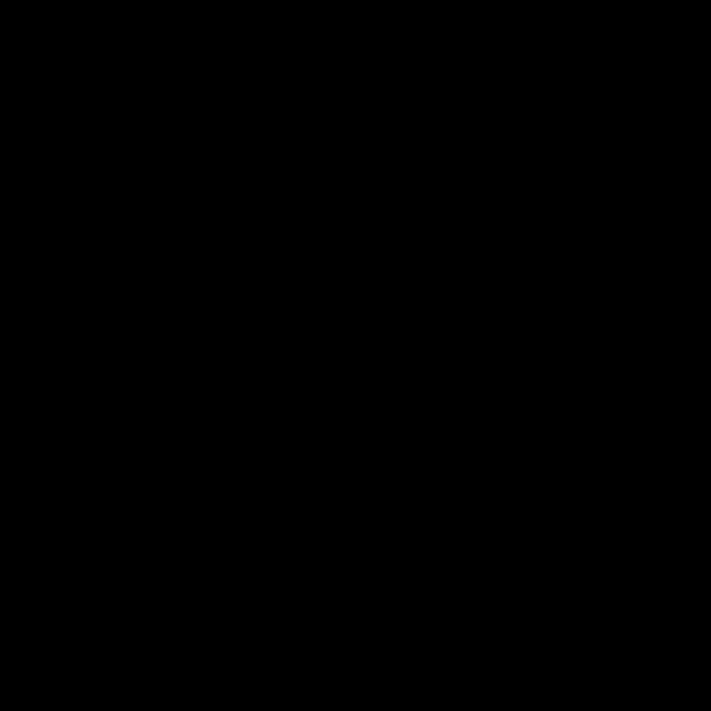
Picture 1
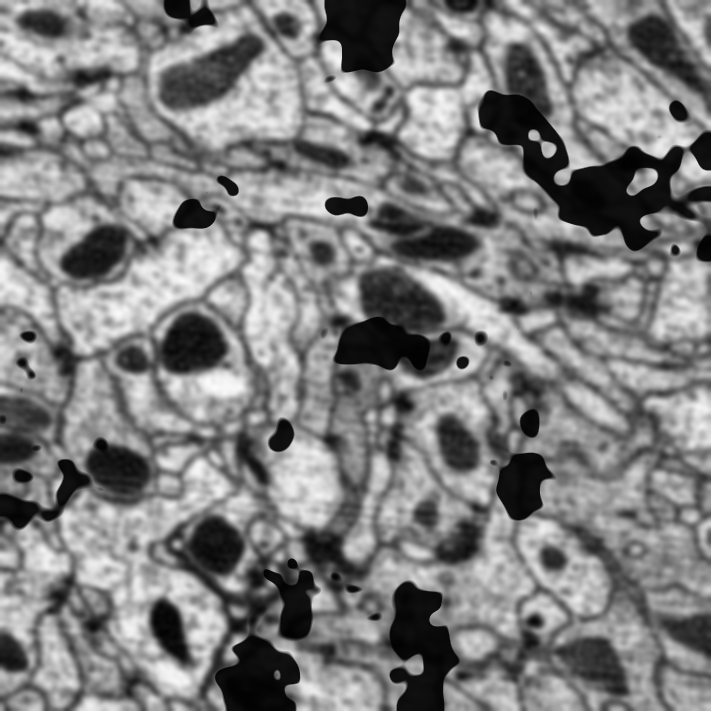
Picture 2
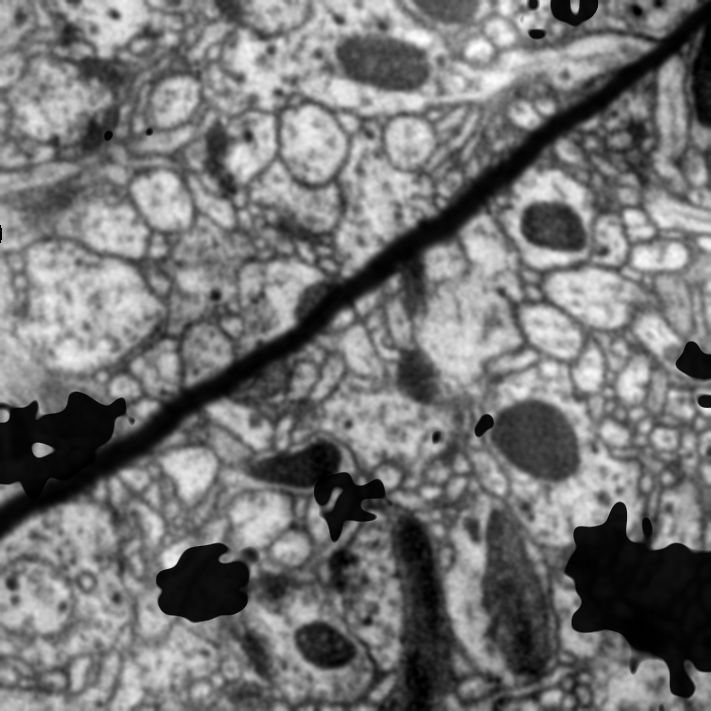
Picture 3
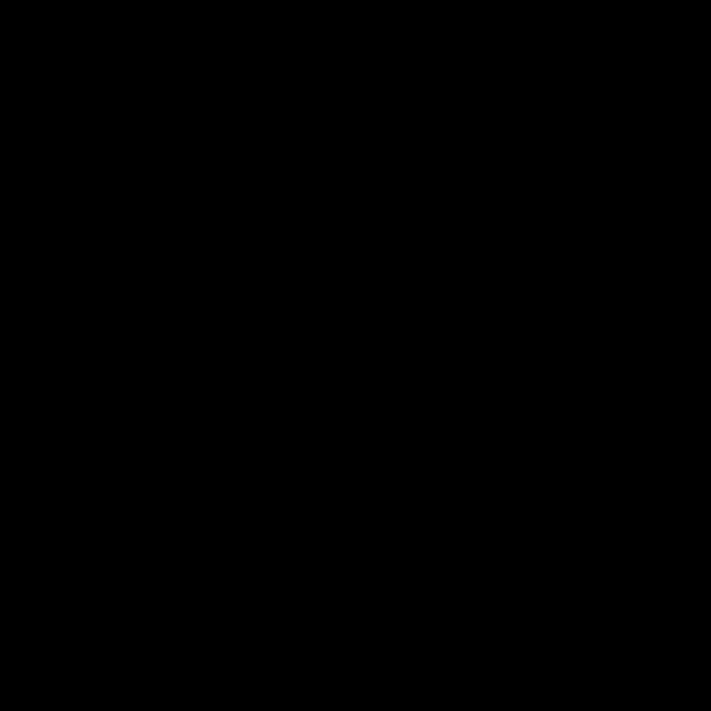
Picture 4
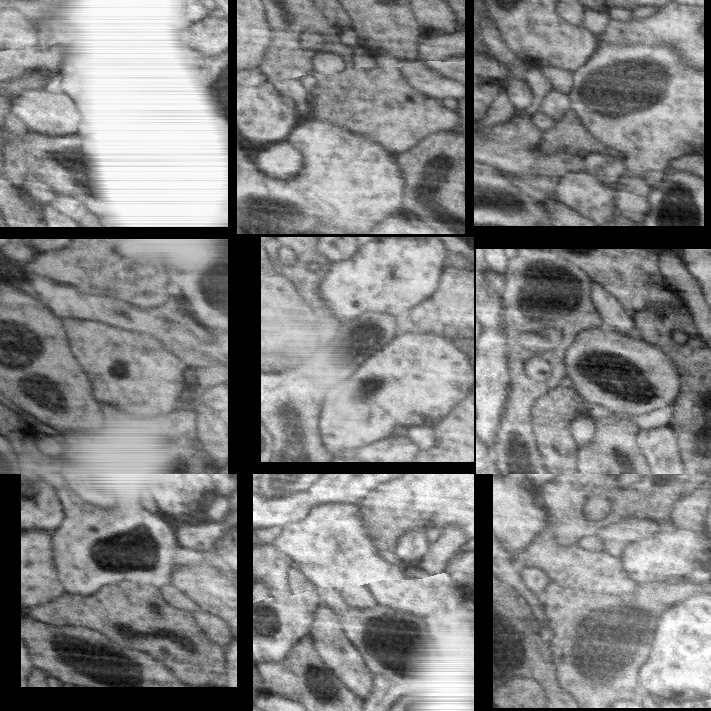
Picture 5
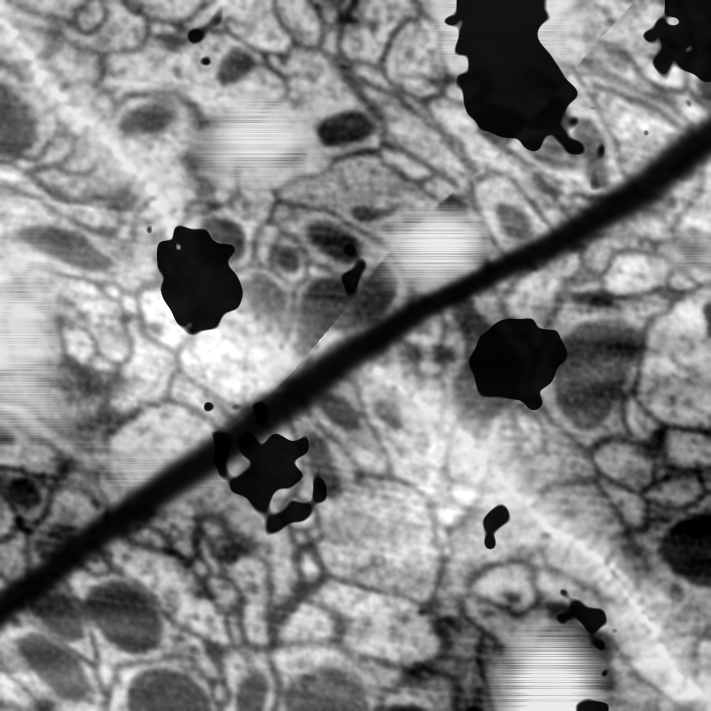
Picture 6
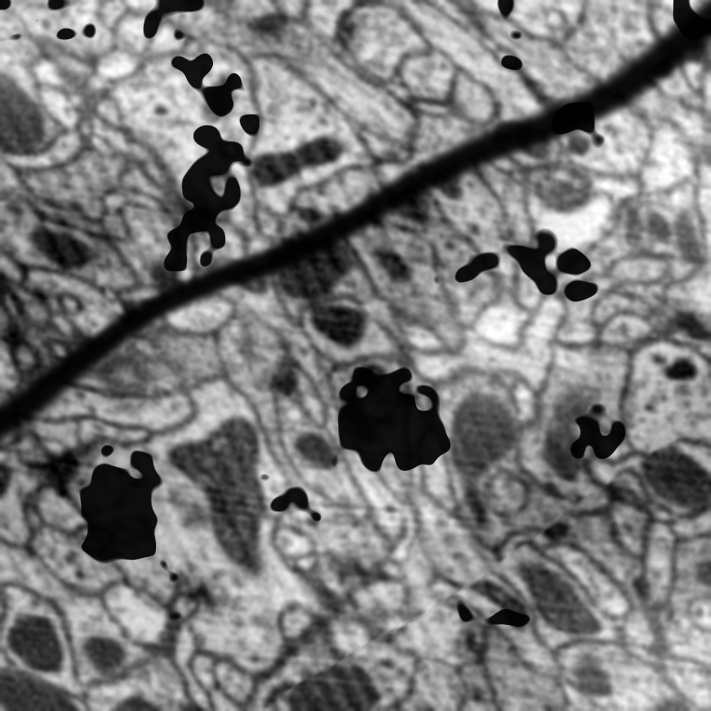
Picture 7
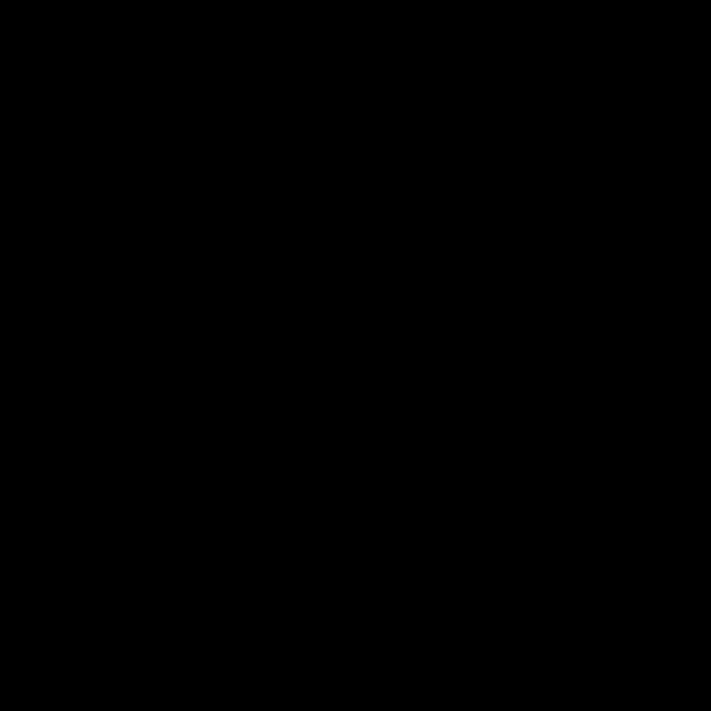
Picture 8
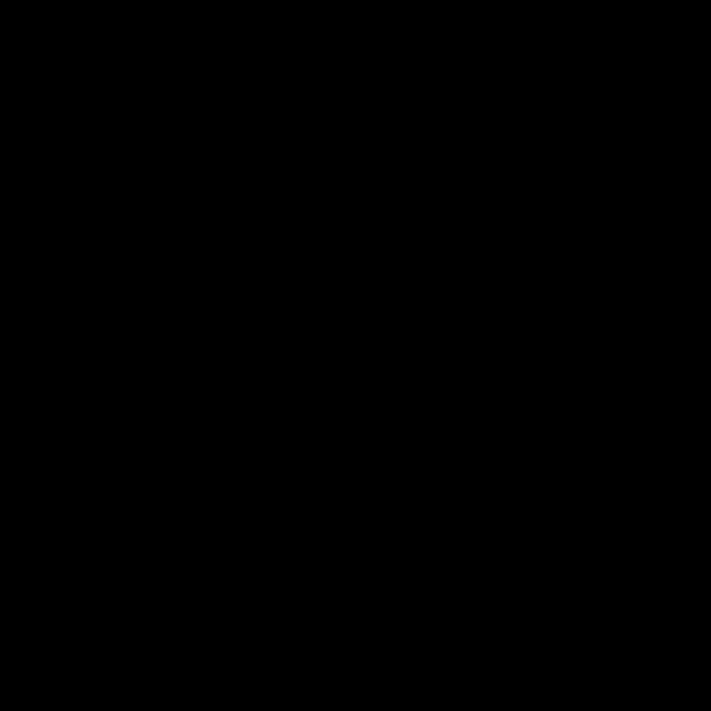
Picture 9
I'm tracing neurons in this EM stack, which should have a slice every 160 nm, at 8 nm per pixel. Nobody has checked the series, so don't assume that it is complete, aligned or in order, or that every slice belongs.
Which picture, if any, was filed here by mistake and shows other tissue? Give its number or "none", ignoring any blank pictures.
3

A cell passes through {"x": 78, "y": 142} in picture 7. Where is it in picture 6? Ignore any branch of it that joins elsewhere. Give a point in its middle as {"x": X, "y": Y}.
{"x": 61, "y": 149}

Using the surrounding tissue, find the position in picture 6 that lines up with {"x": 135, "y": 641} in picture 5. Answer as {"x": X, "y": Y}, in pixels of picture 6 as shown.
{"x": 367, "y": 215}

